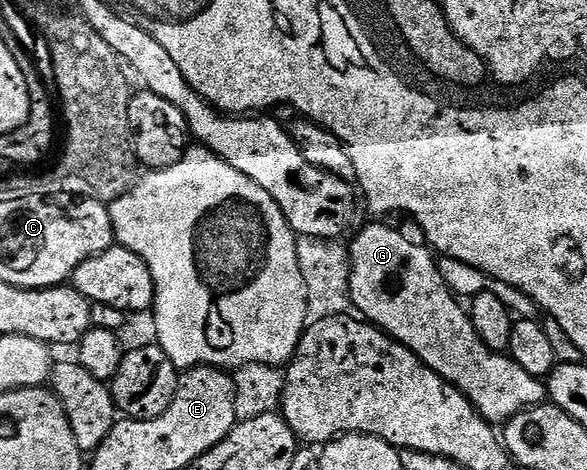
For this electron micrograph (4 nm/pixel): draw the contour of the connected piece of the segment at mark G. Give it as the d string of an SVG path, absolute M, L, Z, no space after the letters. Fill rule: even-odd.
M369 224L354 238L351 243L350 296L355 306L366 314L368 323L380 328L386 336L392 336L404 348L410 348L436 376L442 376L448 384L456 386L477 407L478 414L494 426L504 425L524 408L546 403L547 388L538 377L527 374L527 370L507 354L493 352L487 342L479 338L466 305L461 305L464 303L444 281L438 268L438 257L424 243L421 244L408 240L403 233L385 224Z

